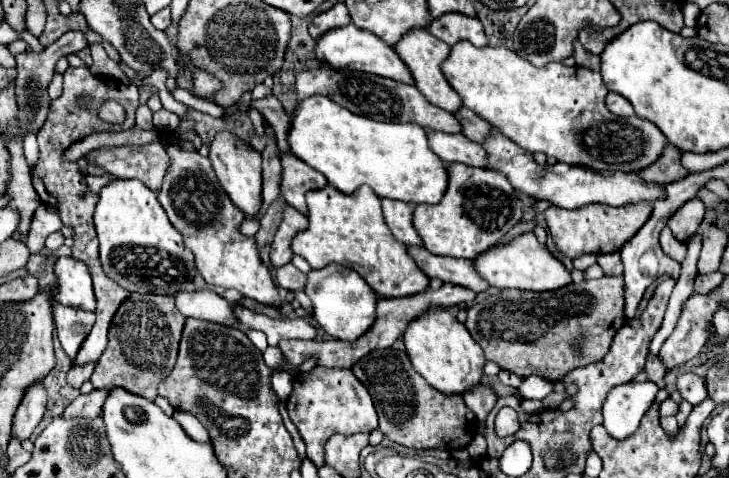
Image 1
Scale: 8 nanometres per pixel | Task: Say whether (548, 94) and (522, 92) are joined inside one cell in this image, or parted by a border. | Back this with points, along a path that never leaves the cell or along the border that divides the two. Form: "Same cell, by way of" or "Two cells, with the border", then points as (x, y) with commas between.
Same cell, by way of (535, 90)

